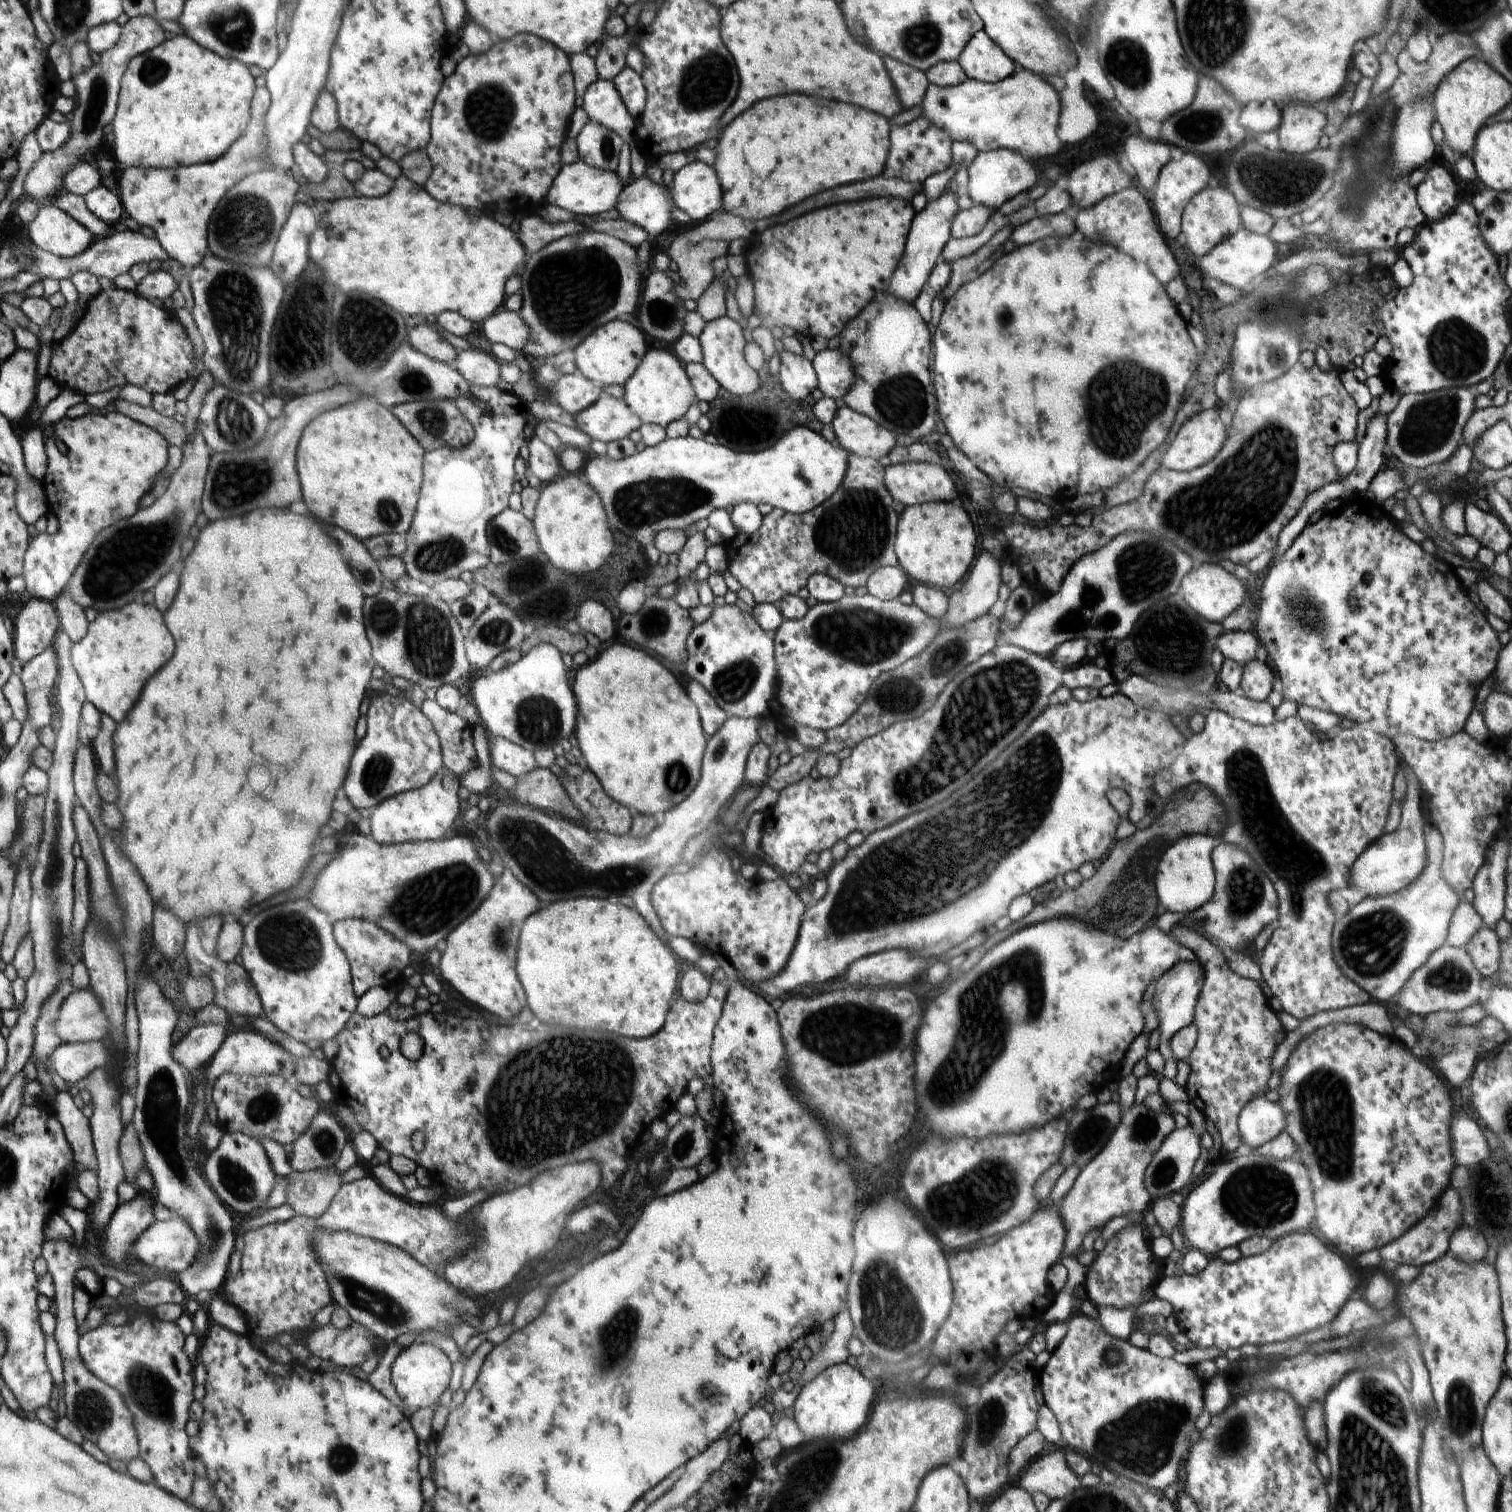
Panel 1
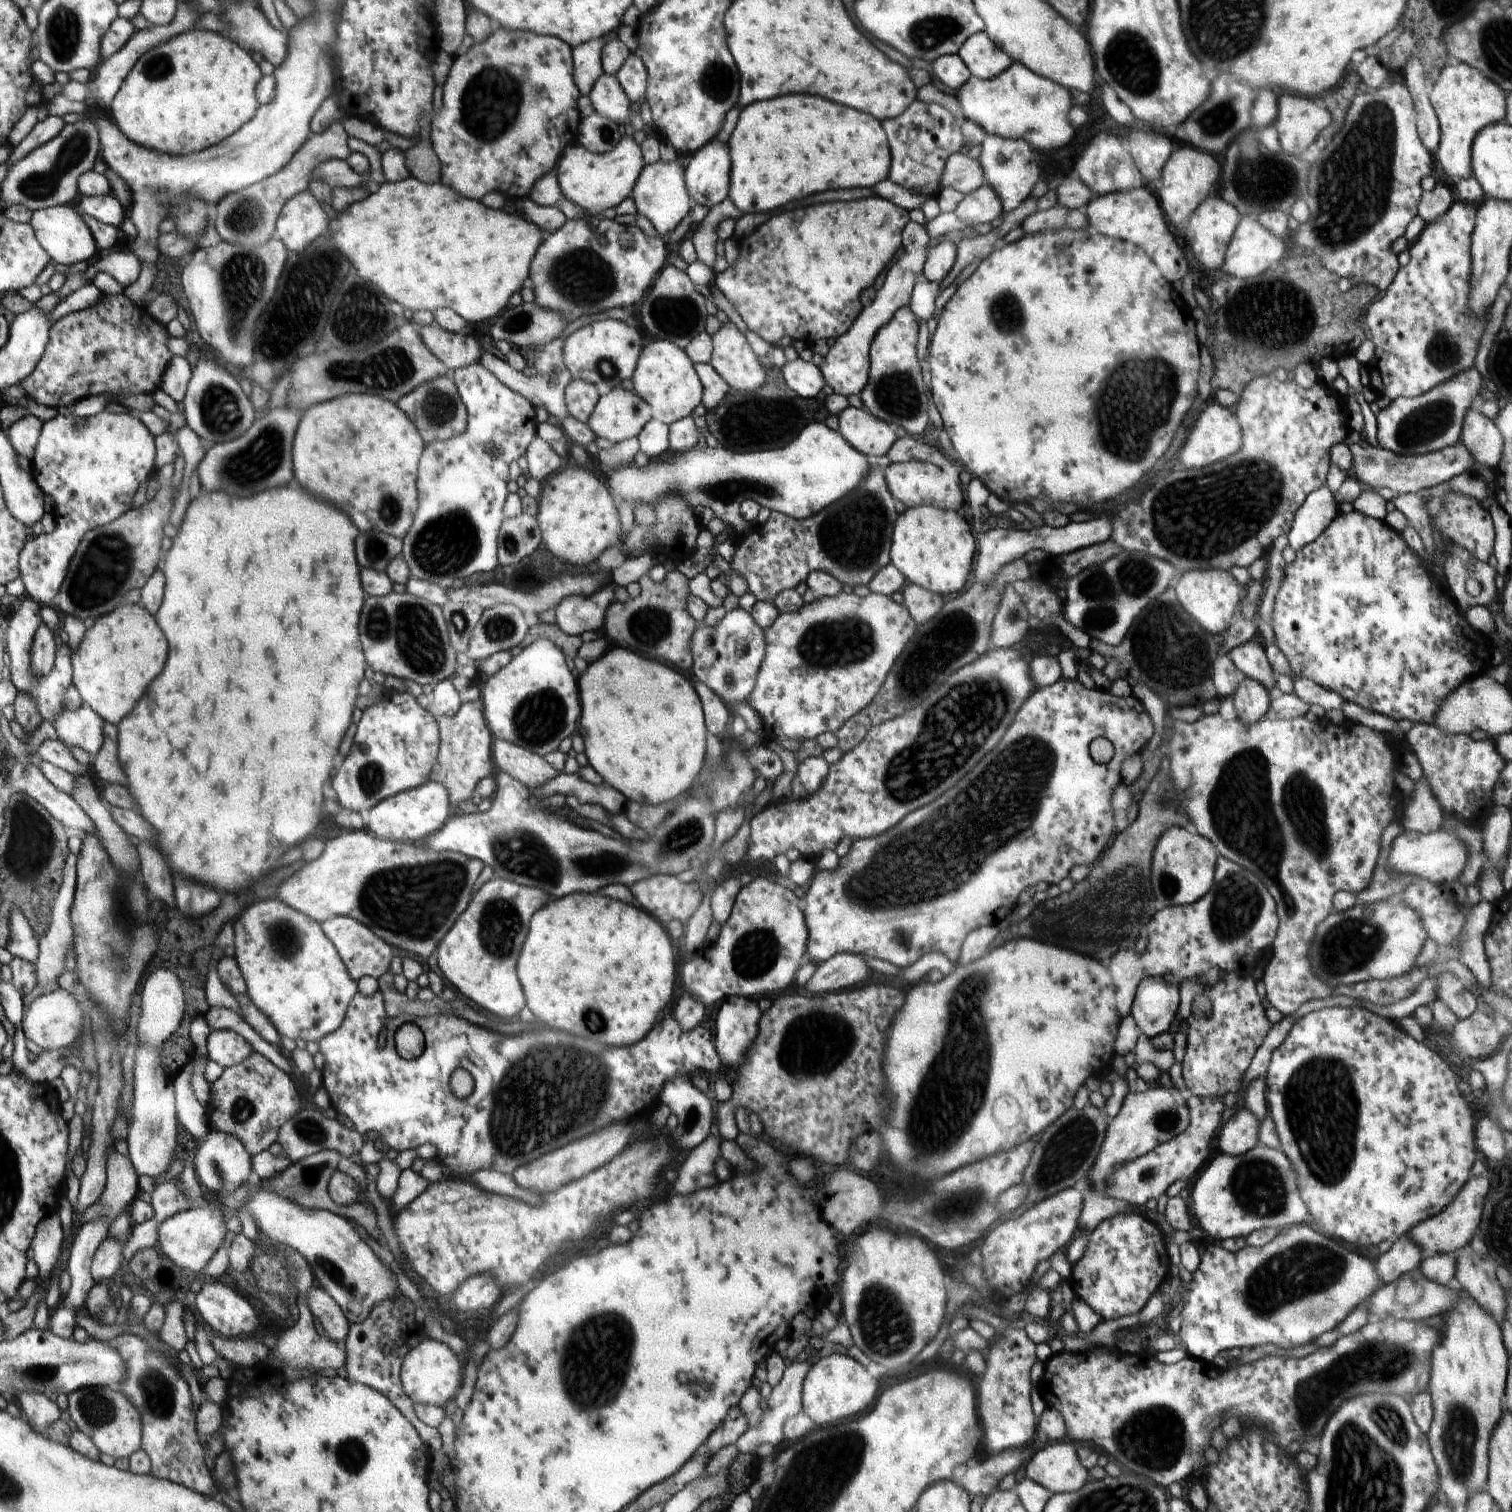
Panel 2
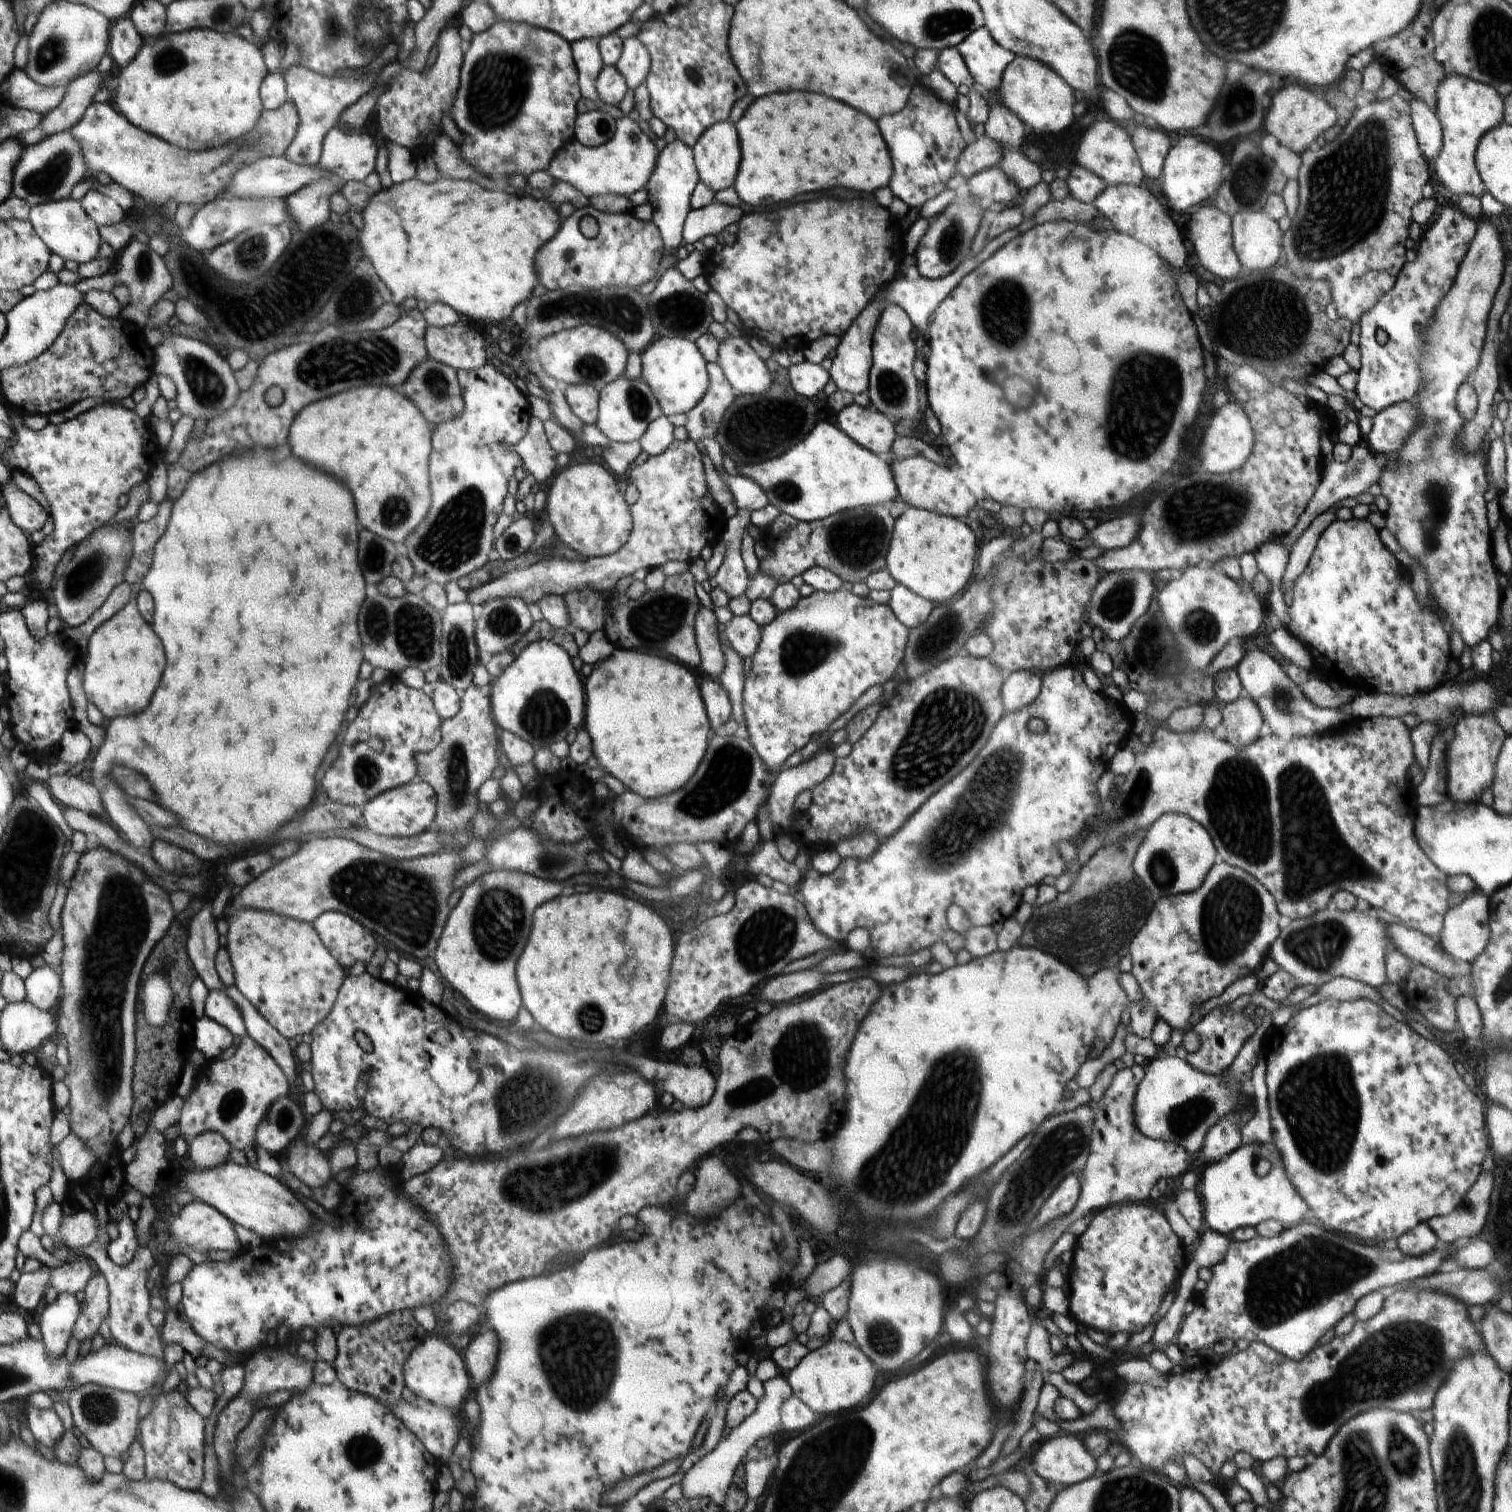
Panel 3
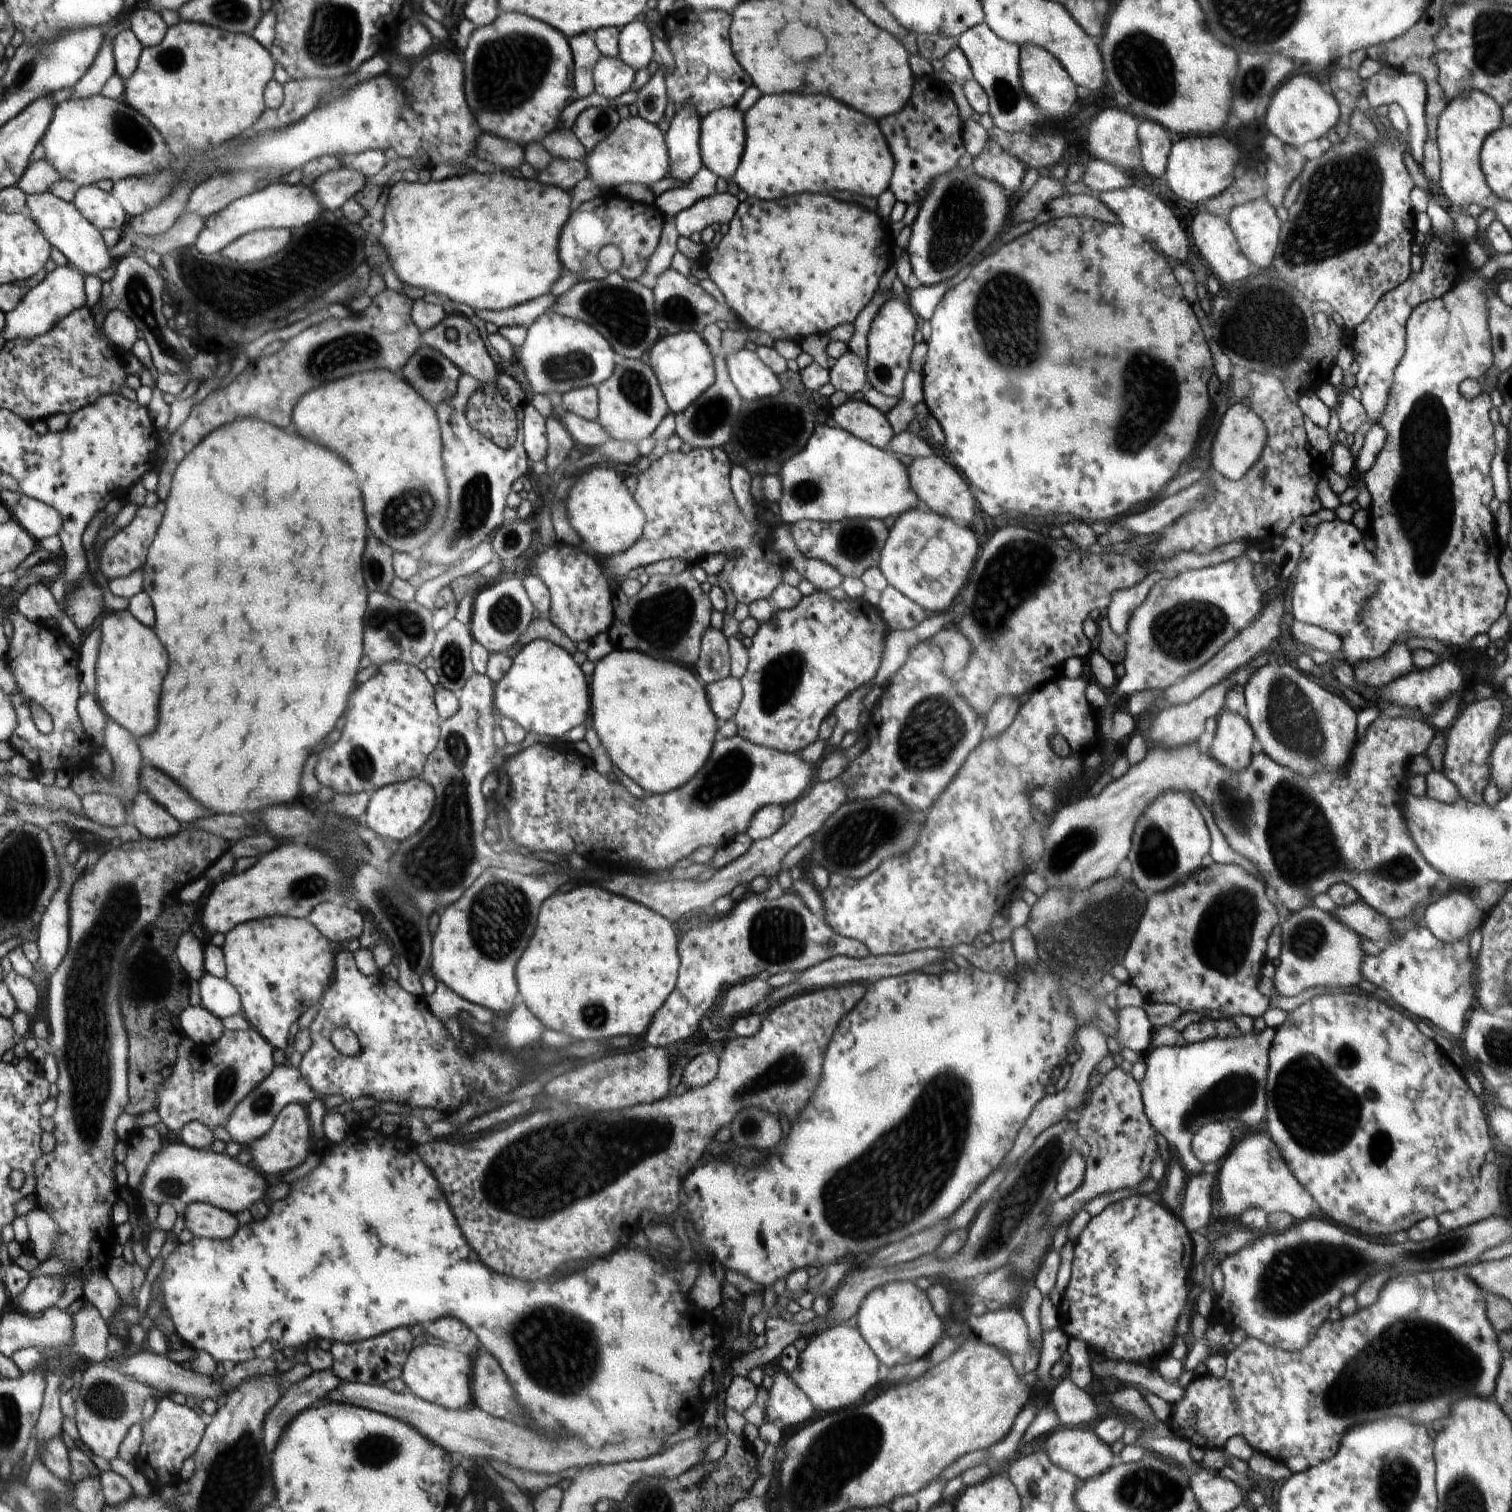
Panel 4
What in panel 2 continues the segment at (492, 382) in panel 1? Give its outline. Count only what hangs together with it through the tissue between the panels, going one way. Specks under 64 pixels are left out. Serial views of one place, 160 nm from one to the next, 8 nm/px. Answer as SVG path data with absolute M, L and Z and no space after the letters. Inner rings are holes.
M632 306L610 308L610 310L603 310L592 316L582 316L582 318L578 318L578 320L572 321L554 340L552 340L552 342L536 346L534 350L536 356L534 360L536 374L532 375L530 378L527 378L521 372L516 371L508 365L507 361L496 357L489 351L483 352L483 356L479 358L478 364L484 367L486 371L490 372L490 374L496 375L496 378L499 378L500 382L504 383L504 386L512 389L512 392L517 392L518 394L523 395L523 397L528 399L534 406L538 407L538 404L540 404L540 406L544 405L544 408L550 414L551 419L556 418L560 421L564 416L568 415L565 403L565 390L568 383L573 379L571 372L563 361L564 341L574 334L575 331L587 324L592 324L595 321L605 319L626 321L626 319L633 314L633 311L634 309Z

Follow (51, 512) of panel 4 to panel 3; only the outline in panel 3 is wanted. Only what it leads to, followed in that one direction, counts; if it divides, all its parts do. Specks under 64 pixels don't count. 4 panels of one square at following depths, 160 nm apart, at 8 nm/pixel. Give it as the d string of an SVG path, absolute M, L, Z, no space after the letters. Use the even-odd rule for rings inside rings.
M12 480L3 487L5 506L10 511L15 523L30 535L36 530L42 530L48 520L50 511L40 500L28 494L19 484Z

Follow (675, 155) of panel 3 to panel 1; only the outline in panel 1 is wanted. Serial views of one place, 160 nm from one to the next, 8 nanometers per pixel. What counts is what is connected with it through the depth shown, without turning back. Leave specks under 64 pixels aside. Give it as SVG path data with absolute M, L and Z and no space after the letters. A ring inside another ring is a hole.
M645 174L641 179L628 183L616 206L620 219L643 228L653 237L662 234L675 222L671 210L672 206L676 207L671 190L665 188L664 183L653 184Z

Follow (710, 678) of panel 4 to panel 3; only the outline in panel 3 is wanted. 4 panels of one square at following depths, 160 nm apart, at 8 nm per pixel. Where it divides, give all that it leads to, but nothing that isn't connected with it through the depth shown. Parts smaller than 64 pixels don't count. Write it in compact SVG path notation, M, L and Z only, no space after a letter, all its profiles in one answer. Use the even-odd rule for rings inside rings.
M700 604L695 616L695 635L701 663L699 671L704 677L719 679L725 667L725 656L720 649L718 622L714 610Z

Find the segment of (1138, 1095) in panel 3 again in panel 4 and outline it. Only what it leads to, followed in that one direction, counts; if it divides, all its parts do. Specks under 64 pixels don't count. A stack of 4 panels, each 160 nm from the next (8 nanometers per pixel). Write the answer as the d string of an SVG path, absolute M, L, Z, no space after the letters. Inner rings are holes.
M1267 1026L1258 1036L1253 1032L1237 1039L1210 1039L1182 1047L1156 1047L1145 1055L1147 1069L1139 1085L1146 1116L1154 1130L1176 1149L1179 1160L1188 1165L1187 1170L1192 1176L1209 1170L1191 1151L1191 1140L1200 1127L1232 1120L1235 1104L1242 1124L1250 1127L1264 1123L1267 1109L1265 1084L1274 1035L1275 1029Z

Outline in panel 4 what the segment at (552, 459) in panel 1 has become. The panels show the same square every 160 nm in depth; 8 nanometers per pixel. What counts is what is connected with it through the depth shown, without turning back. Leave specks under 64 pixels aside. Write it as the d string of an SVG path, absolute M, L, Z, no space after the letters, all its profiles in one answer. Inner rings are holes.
M533 405L526 406L521 434L524 437L524 450L531 463L540 463L547 455L546 419Z

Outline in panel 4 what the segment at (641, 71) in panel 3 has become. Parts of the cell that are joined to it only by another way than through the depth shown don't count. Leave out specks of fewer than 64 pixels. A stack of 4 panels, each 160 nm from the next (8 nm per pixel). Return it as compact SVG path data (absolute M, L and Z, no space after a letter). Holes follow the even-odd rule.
M642 15L640 19L632 21L630 24L623 26L619 34L619 57L628 63L628 66L639 68L646 68L652 60L652 34L648 30L648 26L643 19Z

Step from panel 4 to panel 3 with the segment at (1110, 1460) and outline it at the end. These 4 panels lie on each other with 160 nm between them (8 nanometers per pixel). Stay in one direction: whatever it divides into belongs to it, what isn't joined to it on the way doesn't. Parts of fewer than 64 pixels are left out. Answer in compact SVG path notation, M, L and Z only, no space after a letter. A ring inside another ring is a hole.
M1064 1432L1045 1439L1034 1454L1032 1468L1060 1489L1086 1481L1098 1472L1096 1458L1080 1436Z

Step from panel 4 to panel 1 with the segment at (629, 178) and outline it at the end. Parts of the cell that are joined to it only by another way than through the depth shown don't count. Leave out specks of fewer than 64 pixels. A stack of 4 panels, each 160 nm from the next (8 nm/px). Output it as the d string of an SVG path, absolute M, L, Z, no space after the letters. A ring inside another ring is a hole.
M579 160L563 166L562 172L555 178L544 201L547 204L560 206L575 215L583 214L594 217L618 206L624 186L626 187L618 179L616 171L605 171Z

